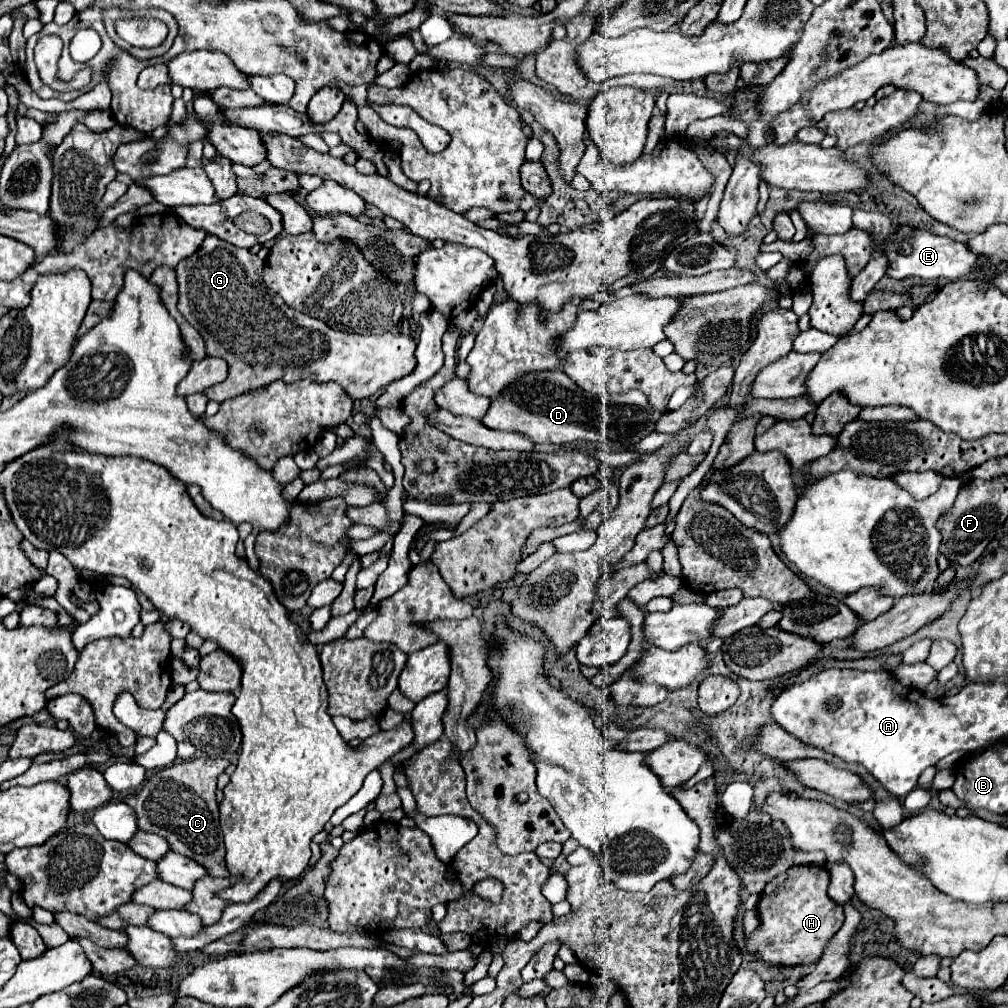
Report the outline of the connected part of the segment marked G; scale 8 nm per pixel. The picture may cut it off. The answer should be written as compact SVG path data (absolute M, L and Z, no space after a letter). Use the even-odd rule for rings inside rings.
M207 234L195 256L181 260L177 264L177 280L179 280L179 312L199 330L207 344L207 356L219 356L229 364L229 376L225 382L211 386L205 394L209 400L223 402L227 398L239 396L243 392L267 386L275 380L295 382L295 380L313 380L313 382L339 382L353 400L369 398L389 382L407 376L415 368L415 340L413 336L405 336L399 332L387 332L381 336L361 336L361 334L345 334L329 328L325 322L315 320L307 314L295 312L289 308L281 296L273 294L265 288L261 270L263 262L257 256L251 256L249 250L237 248L233 244L223 242L217 236Z

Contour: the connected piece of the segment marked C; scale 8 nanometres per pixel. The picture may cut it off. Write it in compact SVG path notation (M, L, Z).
M193 758L187 760L187 764L173 764L163 770L159 770L155 776L151 776L141 790L129 794L125 802L137 812L137 822L143 832L159 834L167 838L173 846L173 852L179 852L183 856L189 856L191 860L203 864L211 876L231 876L227 872L227 864L223 860L225 848L223 848L223 834L219 828L219 806L215 800L215 790L217 790L217 776L225 772L229 766L229 760L225 758Z

